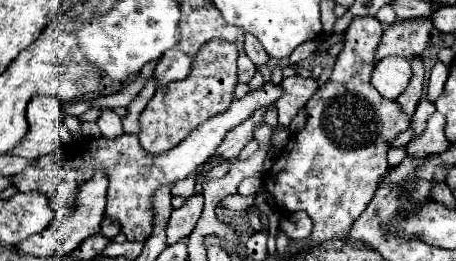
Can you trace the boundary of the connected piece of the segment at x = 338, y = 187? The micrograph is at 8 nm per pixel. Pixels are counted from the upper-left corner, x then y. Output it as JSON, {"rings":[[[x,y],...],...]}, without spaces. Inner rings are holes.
{"rings":[[[376,17],[352,19],[344,35],[344,49],[340,51],[336,59],[330,79],[326,81],[324,87],[318,89],[318,93],[312,95],[312,99],[306,105],[306,113],[308,113],[306,127],[286,143],[282,155],[276,159],[276,163],[266,175],[264,183],[270,195],[276,199],[276,207],[282,213],[306,211],[310,215],[314,223],[312,235],[310,239],[306,239],[306,243],[310,245],[316,245],[334,237],[348,237],[352,223],[360,217],[360,213],[366,209],[366,205],[374,197],[378,183],[384,179],[384,173],[388,173],[386,141],[410,127],[410,119],[404,117],[404,111],[400,109],[398,101],[384,99],[370,85],[370,71],[374,67],[374,51],[380,39],[382,39],[382,25]]]}

